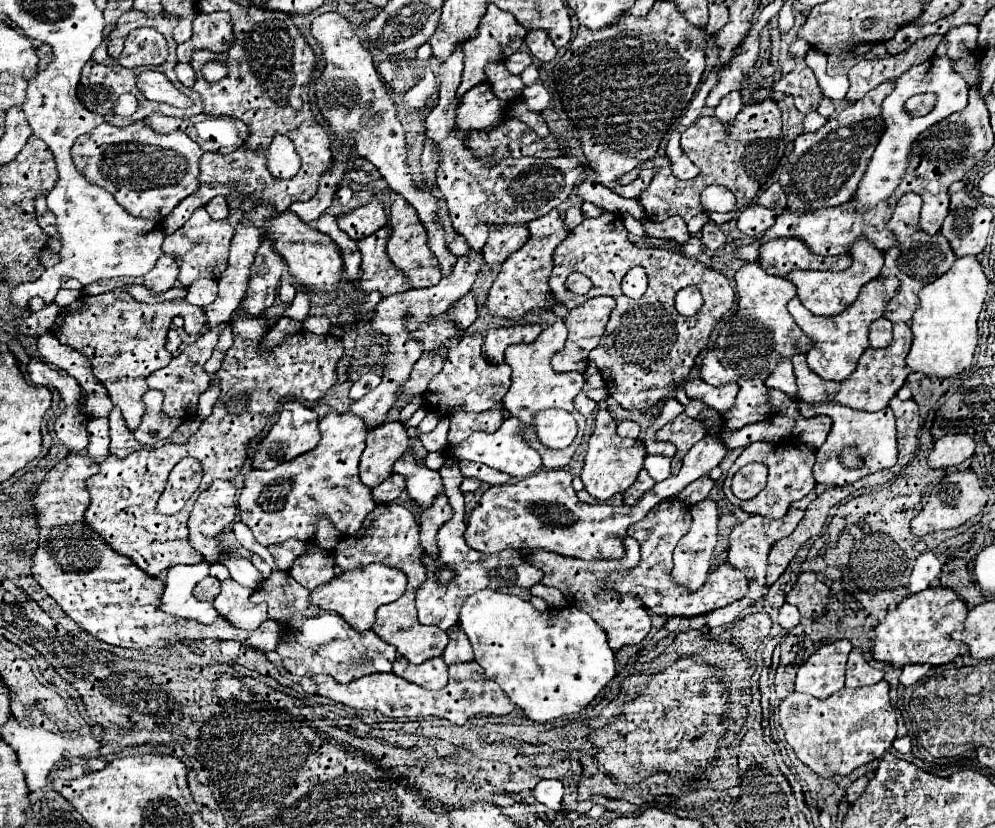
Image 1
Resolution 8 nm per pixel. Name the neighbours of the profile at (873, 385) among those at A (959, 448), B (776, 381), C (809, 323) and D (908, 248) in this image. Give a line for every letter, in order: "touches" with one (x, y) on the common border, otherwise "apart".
A: apart
B: touches (795, 378)
C: touches (832, 380)
D: touches (902, 322)

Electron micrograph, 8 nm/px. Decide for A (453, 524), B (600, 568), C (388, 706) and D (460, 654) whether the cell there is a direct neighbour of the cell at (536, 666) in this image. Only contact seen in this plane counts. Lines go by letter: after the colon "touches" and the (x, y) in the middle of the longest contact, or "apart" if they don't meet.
A: touches (472, 595)
B: touches (596, 624)
C: touches (495, 683)
D: touches (469, 640)

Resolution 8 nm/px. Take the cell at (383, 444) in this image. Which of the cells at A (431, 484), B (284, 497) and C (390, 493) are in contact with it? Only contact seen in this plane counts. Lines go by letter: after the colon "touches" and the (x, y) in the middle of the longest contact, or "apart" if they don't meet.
A: touches (398, 459)
B: touches (358, 463)
C: touches (382, 482)

